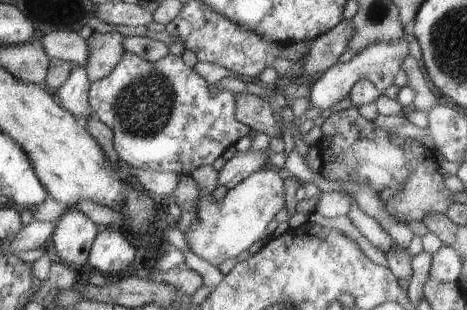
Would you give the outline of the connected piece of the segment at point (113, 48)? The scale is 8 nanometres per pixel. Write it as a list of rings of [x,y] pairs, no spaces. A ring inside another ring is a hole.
[[[88,25],[79,30],[79,35],[89,47],[89,60],[85,66],[88,79],[93,83],[111,74],[125,52],[125,36],[119,32],[95,32]]]

